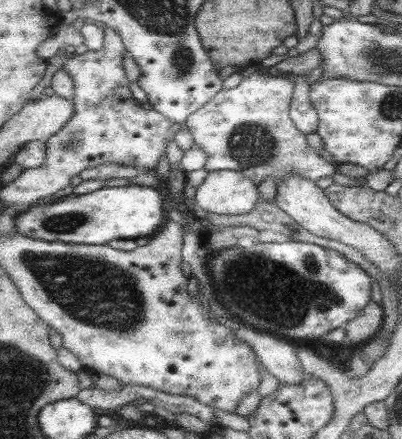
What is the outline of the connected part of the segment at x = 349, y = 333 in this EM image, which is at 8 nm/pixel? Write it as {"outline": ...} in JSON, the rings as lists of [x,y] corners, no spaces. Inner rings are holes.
{"outline":[[[367,303],[365,307],[355,315],[353,320],[344,323],[344,343],[355,345],[355,343],[364,343],[365,345],[374,337],[376,331],[381,325],[380,305]]]}

